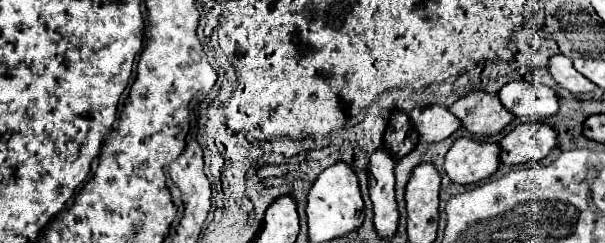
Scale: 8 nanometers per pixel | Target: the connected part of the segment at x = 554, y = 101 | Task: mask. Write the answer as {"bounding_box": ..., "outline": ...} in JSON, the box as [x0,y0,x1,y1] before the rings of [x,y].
{"bounding_box":[500,82,560,122],"outline":[[[508,82],[500,90],[500,102],[520,118],[528,118],[538,122],[540,118],[554,116],[560,108],[560,100],[554,88],[536,84],[536,82]]]}

